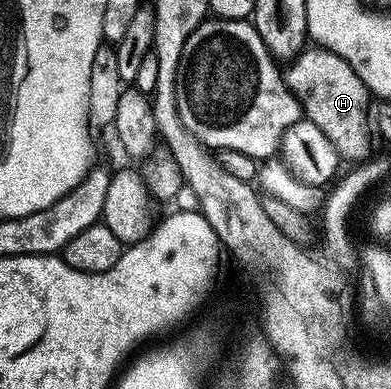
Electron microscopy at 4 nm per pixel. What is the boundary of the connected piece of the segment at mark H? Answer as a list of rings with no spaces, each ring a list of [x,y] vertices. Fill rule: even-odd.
[[[316,45],[303,51],[284,72],[285,84],[293,96],[300,101],[306,120],[313,122],[331,141],[340,158],[365,161],[370,158],[374,132],[371,130],[371,92],[365,82],[335,53]]]

